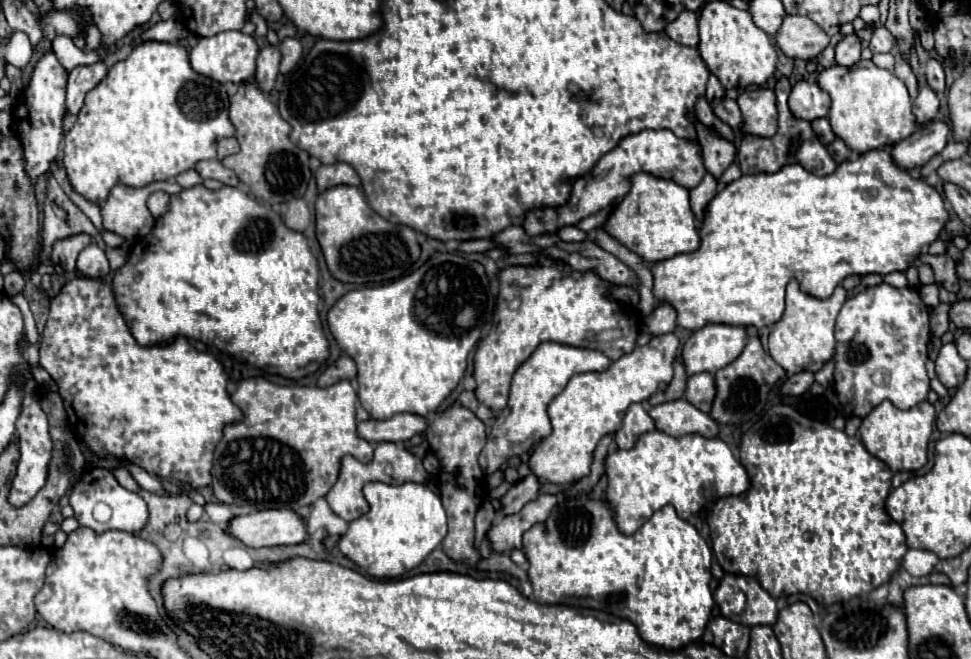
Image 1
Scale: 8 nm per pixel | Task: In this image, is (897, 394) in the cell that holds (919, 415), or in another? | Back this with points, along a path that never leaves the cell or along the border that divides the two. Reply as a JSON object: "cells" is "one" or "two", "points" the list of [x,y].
{"cells":"two","points":[[863,419],[883,401],[892,402],[900,410],[909,410],[920,402],[927,401]]}

